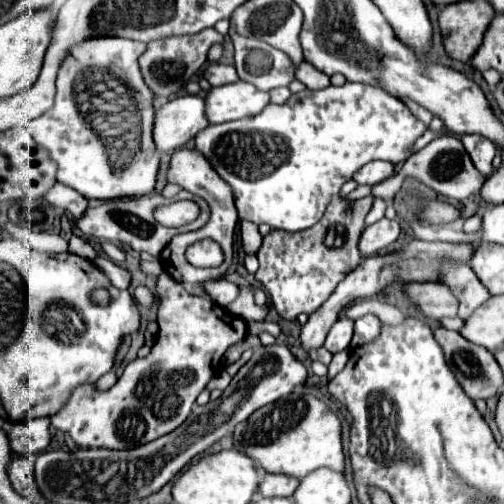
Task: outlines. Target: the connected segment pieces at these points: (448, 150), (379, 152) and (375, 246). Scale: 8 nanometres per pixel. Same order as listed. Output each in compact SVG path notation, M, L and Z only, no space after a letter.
M450 135L438 137L438 139L430 141L424 149L416 151L416 153L404 163L404 167L400 169L398 175L402 175L402 179L404 179L404 177L416 177L416 179L420 179L422 183L426 183L428 187L432 187L436 193L446 195L446 197L450 197L450 199L460 199L460 201L462 201L462 199L468 199L472 193L478 193L478 189L482 187L482 183L484 183L484 179L486 179L486 177L482 177L482 173L474 167L472 159L468 157L468 153L466 153L466 149L462 147L460 139L450 137Z
M346 81L340 87L326 87L320 91L304 89L288 99L284 105L266 105L262 115L210 125L196 135L196 149L212 163L222 179L232 187L240 219L254 223L268 223L274 229L302 231L318 223L342 185L368 161L382 159L402 163L408 159L416 139L426 131L410 109L396 97L378 87Z
M380 219L372 225L368 225L364 231L362 231L362 237L360 237L360 243L358 243L358 249L362 253L362 257L370 257L370 255L376 255L378 251L382 251L384 247L388 247L390 243L394 243L400 235L400 223L394 219Z

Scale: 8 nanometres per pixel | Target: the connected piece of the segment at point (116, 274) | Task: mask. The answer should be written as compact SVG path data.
M96 257L94 263L102 269L102 273L112 281L114 287L118 289L128 289L130 287L130 273L122 267L118 267L116 263L112 263L110 259L104 259L104 257Z

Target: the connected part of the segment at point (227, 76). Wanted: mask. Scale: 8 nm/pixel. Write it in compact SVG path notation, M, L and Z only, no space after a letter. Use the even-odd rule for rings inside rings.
M212 63L212 65L206 69L206 79L210 81L212 87L218 87L218 85L236 83L240 77L238 77L234 65L218 65L218 63Z

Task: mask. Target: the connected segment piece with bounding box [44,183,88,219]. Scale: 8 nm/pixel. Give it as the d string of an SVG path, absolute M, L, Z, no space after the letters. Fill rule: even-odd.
M56 183L56 185L44 195L44 199L46 199L48 203L52 203L54 207L72 213L76 219L80 219L80 215L84 215L84 211L88 209L88 199L86 199L84 195L80 195L78 191L62 185L62 183Z

